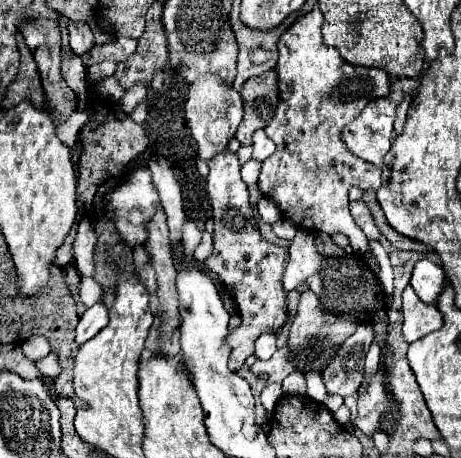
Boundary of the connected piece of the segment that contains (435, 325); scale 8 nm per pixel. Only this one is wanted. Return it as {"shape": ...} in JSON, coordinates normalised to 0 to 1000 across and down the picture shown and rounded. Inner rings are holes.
{"shape":[[[879,627],[874,635],[874,692],[874,731],[887,749],[961,714],[961,692],[948,666],[918,662],[896,627]]]}

